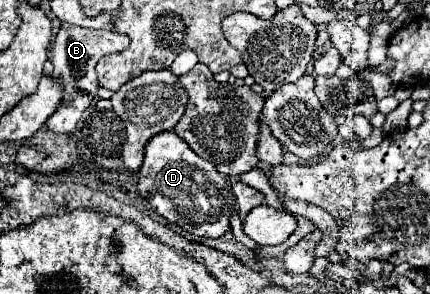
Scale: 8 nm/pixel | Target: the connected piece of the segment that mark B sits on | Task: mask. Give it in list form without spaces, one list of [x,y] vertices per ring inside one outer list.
[[[63,23],[55,43],[53,43],[53,77],[61,83],[63,87],[63,97],[61,97],[61,105],[55,109],[55,113],[49,117],[47,127],[55,133],[67,133],[71,135],[75,131],[75,125],[79,121],[79,117],[83,115],[83,111],[91,105],[91,101],[97,95],[99,83],[97,83],[97,73],[95,73],[95,65],[97,61],[105,55],[105,53],[117,53],[123,51],[129,45],[129,37],[127,35],[117,35],[113,31],[95,31],[95,29],[85,29],[85,27],[77,27],[77,25],[69,25]]]

